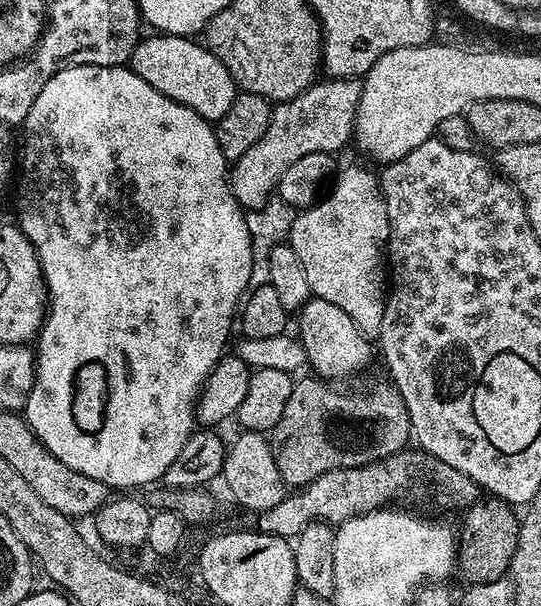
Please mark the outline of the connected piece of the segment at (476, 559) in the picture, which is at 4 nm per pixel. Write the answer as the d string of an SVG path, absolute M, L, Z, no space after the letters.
M482 498L475 501L463 514L462 526L458 528L458 574L471 585L496 582L505 577L519 539L519 517L513 507L501 499Z

